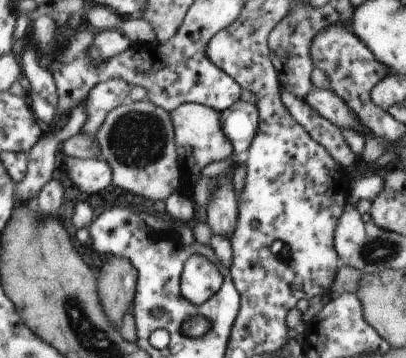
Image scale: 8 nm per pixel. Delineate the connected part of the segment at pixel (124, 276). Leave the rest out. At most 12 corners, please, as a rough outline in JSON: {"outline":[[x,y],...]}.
{"outline":[[128,258],[100,268],[99,298],[112,326],[130,308],[138,271]]}

